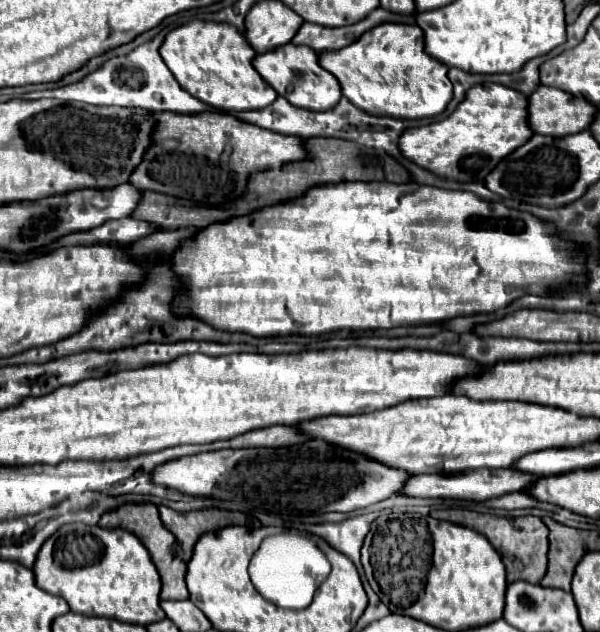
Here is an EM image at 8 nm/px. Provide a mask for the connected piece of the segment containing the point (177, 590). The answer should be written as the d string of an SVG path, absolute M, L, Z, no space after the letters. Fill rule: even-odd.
M125 503L125 505L121 505L121 507L113 509L113 511L103 513L103 517L99 519L99 525L107 527L107 529L113 529L113 527L127 529L127 531L135 533L143 541L143 545L149 549L151 559L153 559L155 567L159 569L159 575L161 575L161 583L163 583L161 599L187 599L189 597L187 587L185 587L187 563L177 557L177 553L175 553L175 537L161 523L159 511L157 511L157 507L153 503Z

